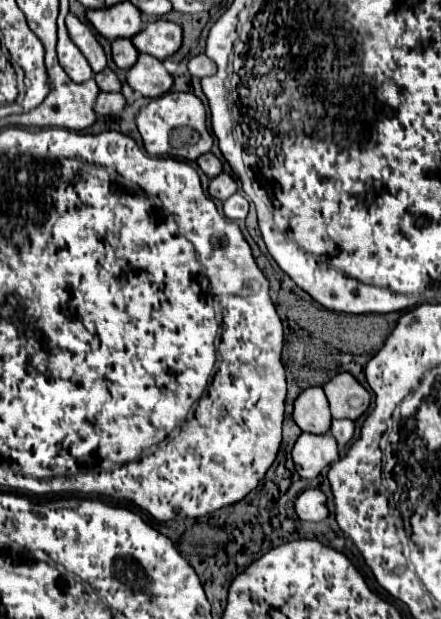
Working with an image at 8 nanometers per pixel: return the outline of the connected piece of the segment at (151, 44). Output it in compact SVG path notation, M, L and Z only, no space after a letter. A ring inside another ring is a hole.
M157 20L151 24L145 24L139 34L133 36L133 46L137 52L155 56L157 60L165 60L167 56L175 54L181 46L183 32L181 26L165 20Z

